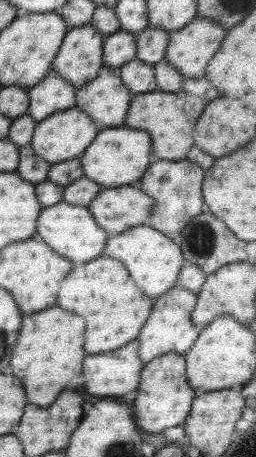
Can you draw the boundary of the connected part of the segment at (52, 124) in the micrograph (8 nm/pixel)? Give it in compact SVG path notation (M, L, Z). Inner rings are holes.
M74 106L65 111L55 112L47 119L38 122L29 145L38 158L53 165L80 157L84 149L88 148L88 145L96 138L99 131L99 127L94 120Z

